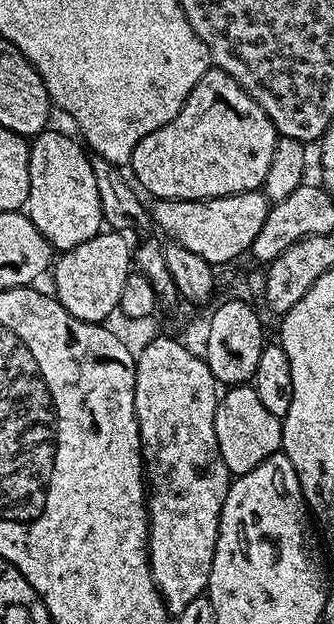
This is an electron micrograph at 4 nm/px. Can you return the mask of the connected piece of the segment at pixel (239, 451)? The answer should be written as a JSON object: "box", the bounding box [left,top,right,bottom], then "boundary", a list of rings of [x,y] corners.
{"box":[216,384,282,475],"boundary":[[[249,384],[236,385],[227,388],[221,394],[218,406],[216,407],[216,443],[218,444],[218,456],[222,462],[229,467],[231,474],[241,475],[252,471],[264,459],[268,459],[272,454],[279,452],[282,447],[282,422],[272,411],[264,408],[264,403],[260,403],[260,395]]]}

